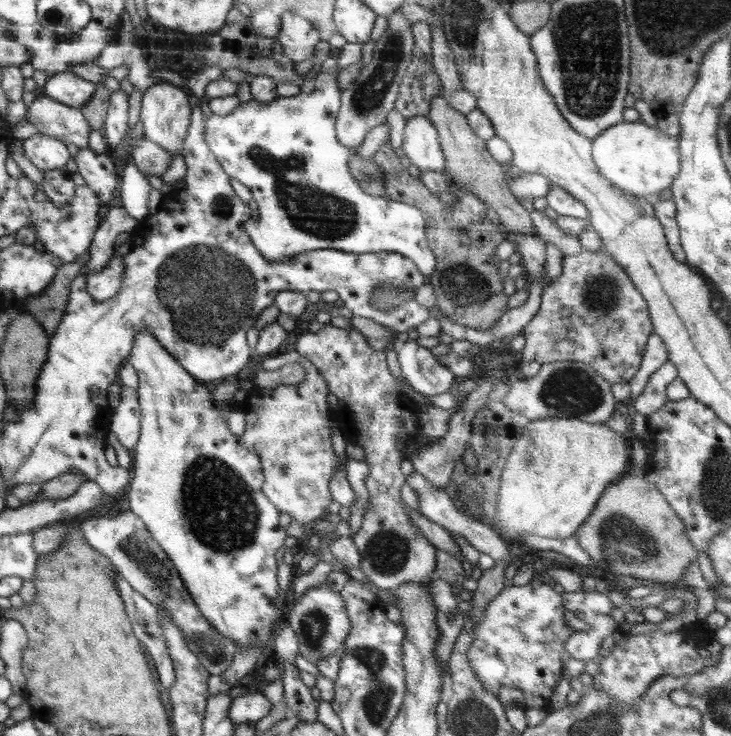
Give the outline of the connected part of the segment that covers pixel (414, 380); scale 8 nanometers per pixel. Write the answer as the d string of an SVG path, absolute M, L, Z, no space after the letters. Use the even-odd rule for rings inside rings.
M404 339L399 345L397 358L402 376L420 394L436 396L449 392L457 376L442 365L430 349L420 346L414 339Z

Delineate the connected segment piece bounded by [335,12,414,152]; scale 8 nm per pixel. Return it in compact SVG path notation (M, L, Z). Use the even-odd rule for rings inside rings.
M394 12L386 32L376 42L372 62L362 67L357 80L341 92L341 105L335 122L337 140L341 146L354 152L364 142L366 134L383 124L394 108L399 85L411 62L414 45L411 26L404 17Z

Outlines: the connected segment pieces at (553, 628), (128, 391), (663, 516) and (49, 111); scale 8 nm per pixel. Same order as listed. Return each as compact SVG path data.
M535 576L528 584L504 587L494 600L490 600L482 620L475 631L474 643L468 650L468 661L478 681L494 693L502 706L515 705L526 711L542 707L558 686L563 674L564 644L574 634L566 624L561 590Z
M121 385L121 399L114 409L110 420L110 429L122 446L134 450L141 431L141 410L137 389Z
M639 473L634 476L621 477L608 485L603 496L599 498L594 511L573 536L580 547L595 561L596 568L601 567L616 575L643 579L655 587L680 583L685 569L692 562L697 561L698 552L687 540L682 520L670 508L658 489Z
M42 95L28 106L28 121L36 126L38 133L88 148L89 126L81 109L77 109Z

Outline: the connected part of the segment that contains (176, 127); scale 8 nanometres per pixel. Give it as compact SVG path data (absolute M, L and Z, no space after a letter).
M154 84L146 90L142 96L140 110L140 122L142 122L146 139L158 144L171 154L183 151L184 139L190 126L192 106L189 102L189 94L184 88L171 84Z

